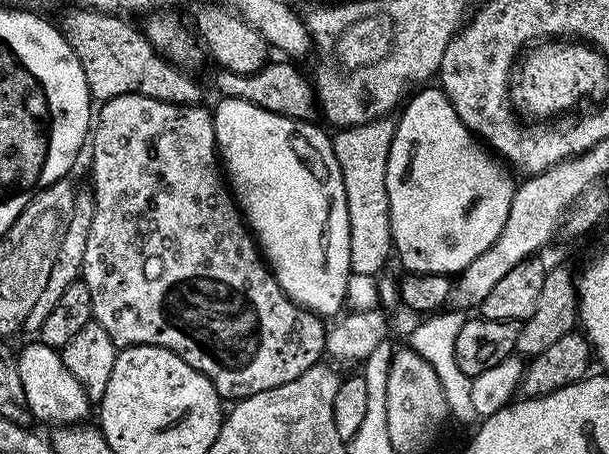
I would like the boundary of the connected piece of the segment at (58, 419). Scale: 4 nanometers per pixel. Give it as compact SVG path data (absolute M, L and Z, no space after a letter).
M38 340L32 342L24 351L19 351L16 363L18 372L22 376L22 388L26 388L26 400L28 408L32 412L33 419L51 424L80 424L90 409L90 403L82 384L74 380L70 368L66 368L64 355L59 350L50 348Z

